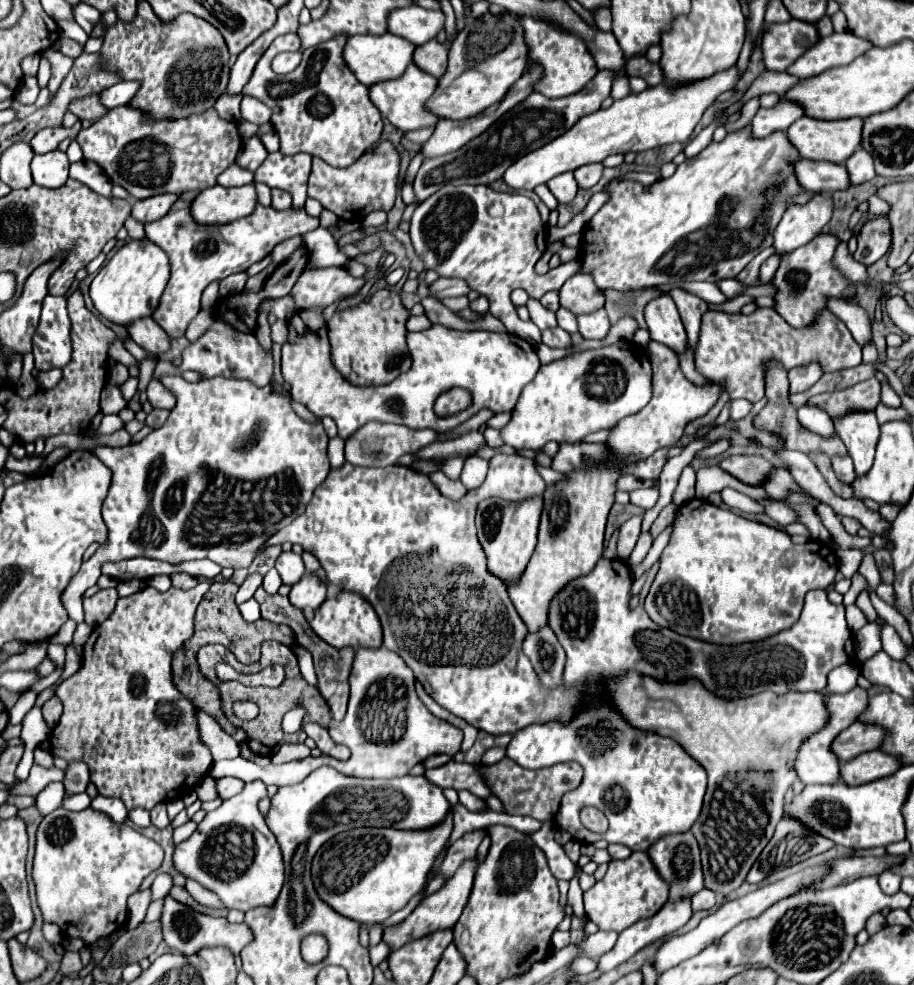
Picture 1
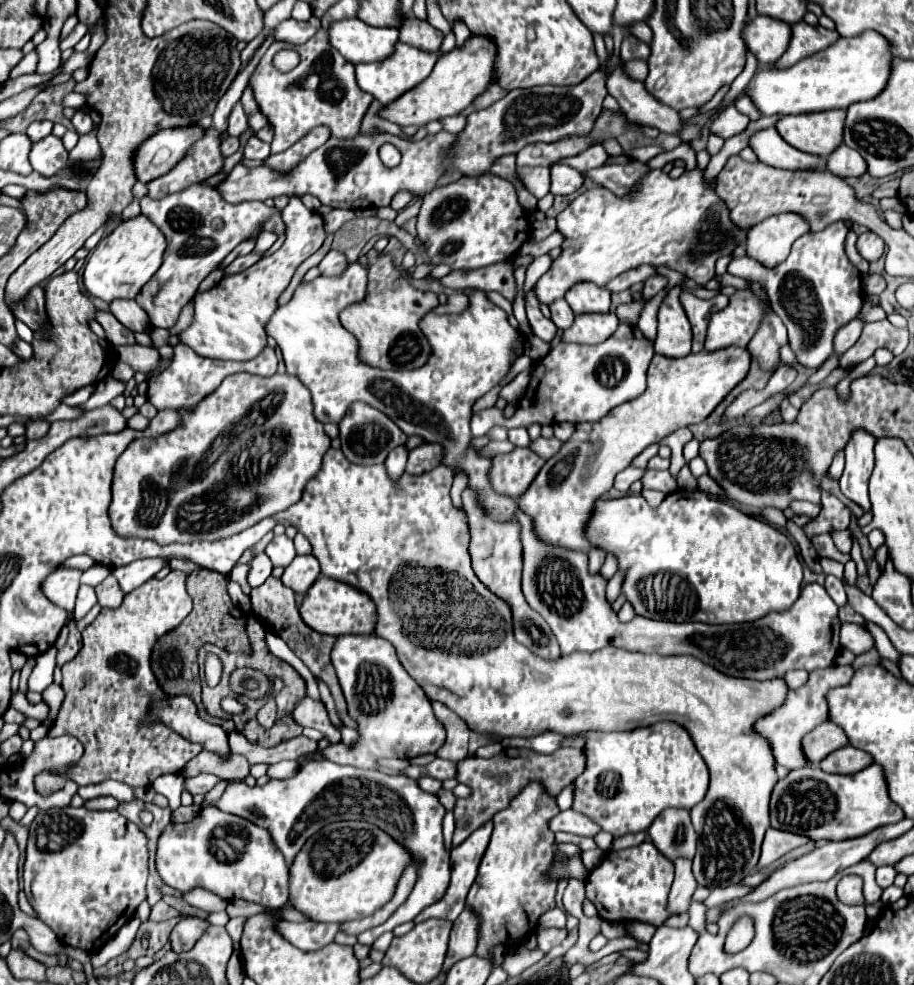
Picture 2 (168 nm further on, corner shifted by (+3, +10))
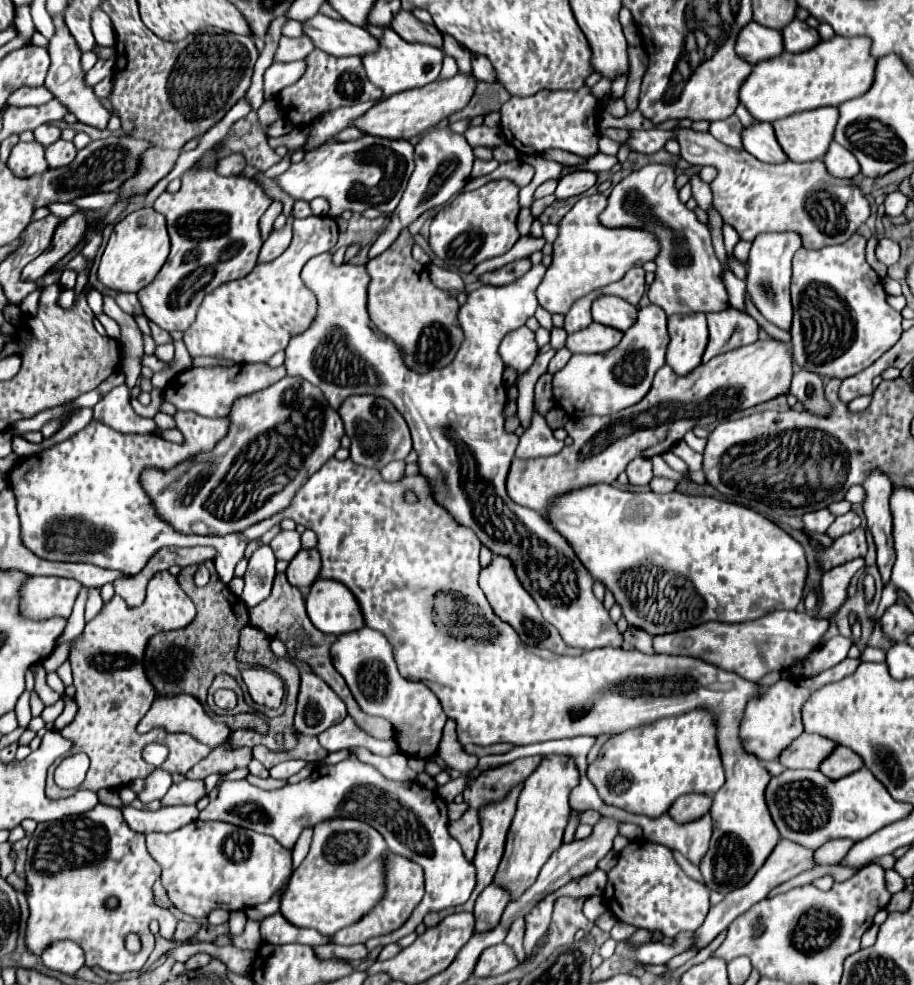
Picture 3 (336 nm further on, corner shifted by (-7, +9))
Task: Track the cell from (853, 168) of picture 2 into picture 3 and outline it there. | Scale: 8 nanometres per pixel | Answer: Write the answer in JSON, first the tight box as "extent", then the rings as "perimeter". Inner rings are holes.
{"extent":[823,142,859,178],"perimeter":[[[833,142],[829,146],[827,158],[823,160],[827,170],[837,176],[837,178],[853,178],[859,174],[859,162],[857,158],[851,154],[851,150],[839,146],[837,142]]]}

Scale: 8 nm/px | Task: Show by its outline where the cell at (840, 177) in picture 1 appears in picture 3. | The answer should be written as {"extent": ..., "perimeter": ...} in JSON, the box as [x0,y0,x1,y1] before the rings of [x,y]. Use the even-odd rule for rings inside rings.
{"extent":[743,122,789,162],"perimeter":[[[757,122],[743,130],[743,148],[759,158],[761,162],[789,162],[789,158],[783,154],[783,148],[779,146],[775,138],[775,130],[769,122]]]}

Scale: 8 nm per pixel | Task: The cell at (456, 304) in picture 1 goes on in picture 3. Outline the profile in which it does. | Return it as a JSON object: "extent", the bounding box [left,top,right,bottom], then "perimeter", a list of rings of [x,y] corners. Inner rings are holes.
{"extent":[367,229,463,372],"perimeter":[[[404,229],[383,254],[367,262],[367,272],[371,276],[367,312],[371,324],[399,346],[407,368],[429,372],[451,364],[461,346],[463,332],[457,326],[457,300],[431,284],[427,268],[413,260],[411,244],[413,238],[409,230]]]}

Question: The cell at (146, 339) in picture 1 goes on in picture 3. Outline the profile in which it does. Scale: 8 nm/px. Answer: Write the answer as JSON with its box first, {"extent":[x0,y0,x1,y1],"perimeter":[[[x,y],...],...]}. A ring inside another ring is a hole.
{"extent":[115,294,143,316],"perimeter":[[[117,294],[115,302],[119,304],[119,308],[121,308],[123,312],[127,312],[127,314],[131,314],[131,316],[143,314],[143,308],[141,308],[141,304],[139,304],[137,294]]]}

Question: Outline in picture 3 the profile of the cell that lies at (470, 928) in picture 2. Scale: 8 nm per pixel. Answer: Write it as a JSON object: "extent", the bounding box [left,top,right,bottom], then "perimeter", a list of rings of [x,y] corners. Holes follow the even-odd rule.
{"extent":[475,884,509,932],"perimeter":[[[489,884],[477,898],[475,902],[475,932],[489,932],[493,930],[499,920],[501,914],[505,910],[505,906],[509,904],[509,894],[505,890],[501,890],[495,884]]]}

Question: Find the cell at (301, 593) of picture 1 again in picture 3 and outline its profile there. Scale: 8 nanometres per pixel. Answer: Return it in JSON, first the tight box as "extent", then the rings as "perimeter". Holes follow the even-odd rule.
{"extent":[287,550,321,588],"perimeter":[[[301,550],[287,568],[287,580],[289,584],[293,584],[295,588],[301,586],[311,586],[317,578],[319,578],[319,570],[321,570],[321,560],[319,560],[319,552],[313,550]]]}

